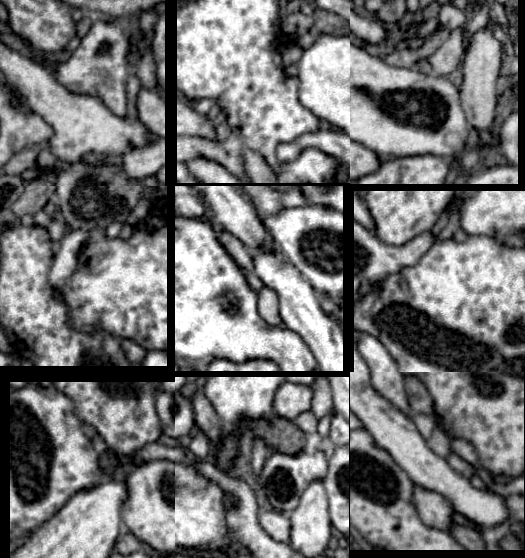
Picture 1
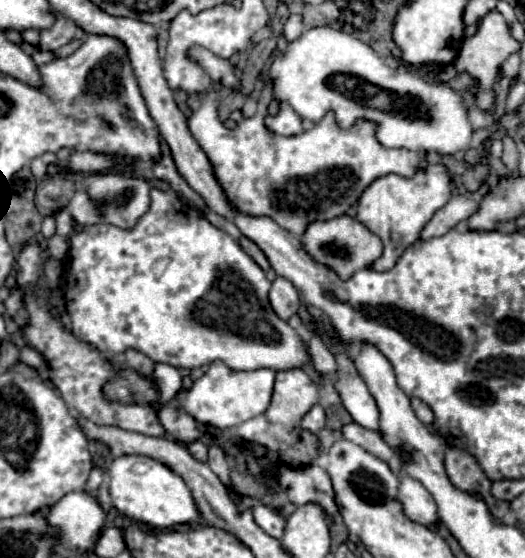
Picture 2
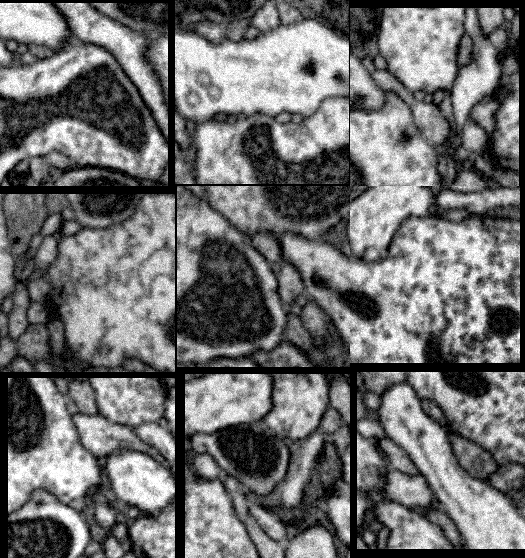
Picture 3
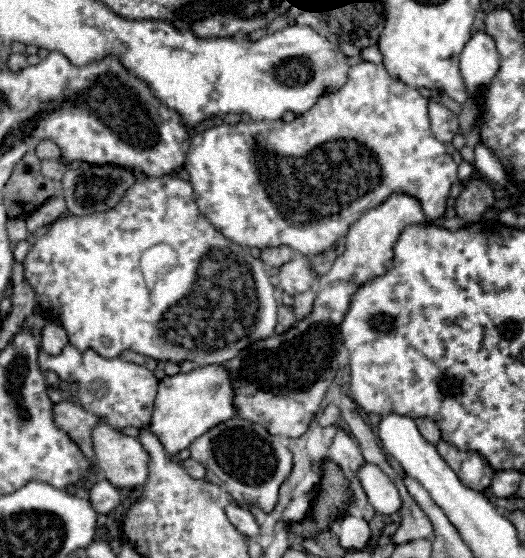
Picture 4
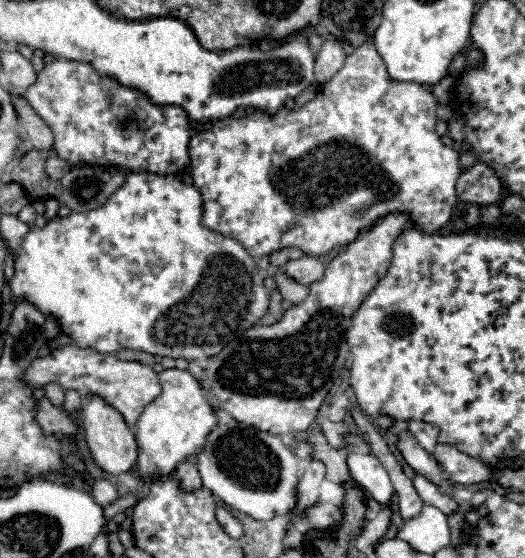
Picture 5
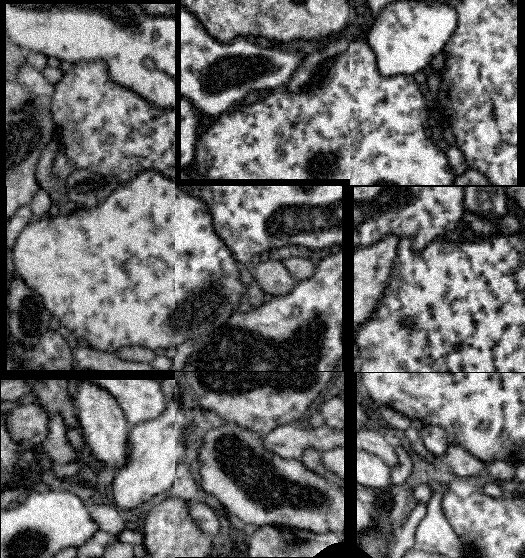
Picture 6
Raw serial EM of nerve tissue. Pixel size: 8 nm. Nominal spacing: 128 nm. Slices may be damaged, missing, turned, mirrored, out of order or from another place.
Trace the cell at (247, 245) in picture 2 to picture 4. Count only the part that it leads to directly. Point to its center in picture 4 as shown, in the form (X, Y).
(275, 257)

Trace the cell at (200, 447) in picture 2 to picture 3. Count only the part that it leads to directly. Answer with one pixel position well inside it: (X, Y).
(205, 465)

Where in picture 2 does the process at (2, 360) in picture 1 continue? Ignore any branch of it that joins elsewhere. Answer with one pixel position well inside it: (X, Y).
(31, 357)

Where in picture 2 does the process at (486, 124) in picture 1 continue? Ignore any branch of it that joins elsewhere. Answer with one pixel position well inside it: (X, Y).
(482, 56)

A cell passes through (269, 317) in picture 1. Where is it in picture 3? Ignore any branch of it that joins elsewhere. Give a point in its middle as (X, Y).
(290, 283)

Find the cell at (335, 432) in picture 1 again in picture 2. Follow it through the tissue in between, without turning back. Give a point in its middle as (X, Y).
(367, 439)

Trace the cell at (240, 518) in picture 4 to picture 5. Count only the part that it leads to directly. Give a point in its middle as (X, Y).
(234, 528)

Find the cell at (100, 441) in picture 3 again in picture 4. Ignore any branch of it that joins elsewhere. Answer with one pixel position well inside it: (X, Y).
(74, 419)

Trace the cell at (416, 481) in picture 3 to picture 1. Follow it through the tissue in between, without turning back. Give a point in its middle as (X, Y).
(435, 512)

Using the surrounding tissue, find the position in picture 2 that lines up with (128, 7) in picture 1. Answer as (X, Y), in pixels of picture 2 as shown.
(138, 8)

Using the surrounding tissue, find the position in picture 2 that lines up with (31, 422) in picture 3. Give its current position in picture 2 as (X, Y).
(24, 417)

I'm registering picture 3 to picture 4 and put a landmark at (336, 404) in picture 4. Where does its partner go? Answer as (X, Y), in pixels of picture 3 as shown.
(345, 405)

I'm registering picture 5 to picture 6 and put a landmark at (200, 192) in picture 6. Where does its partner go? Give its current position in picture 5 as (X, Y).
(209, 193)

